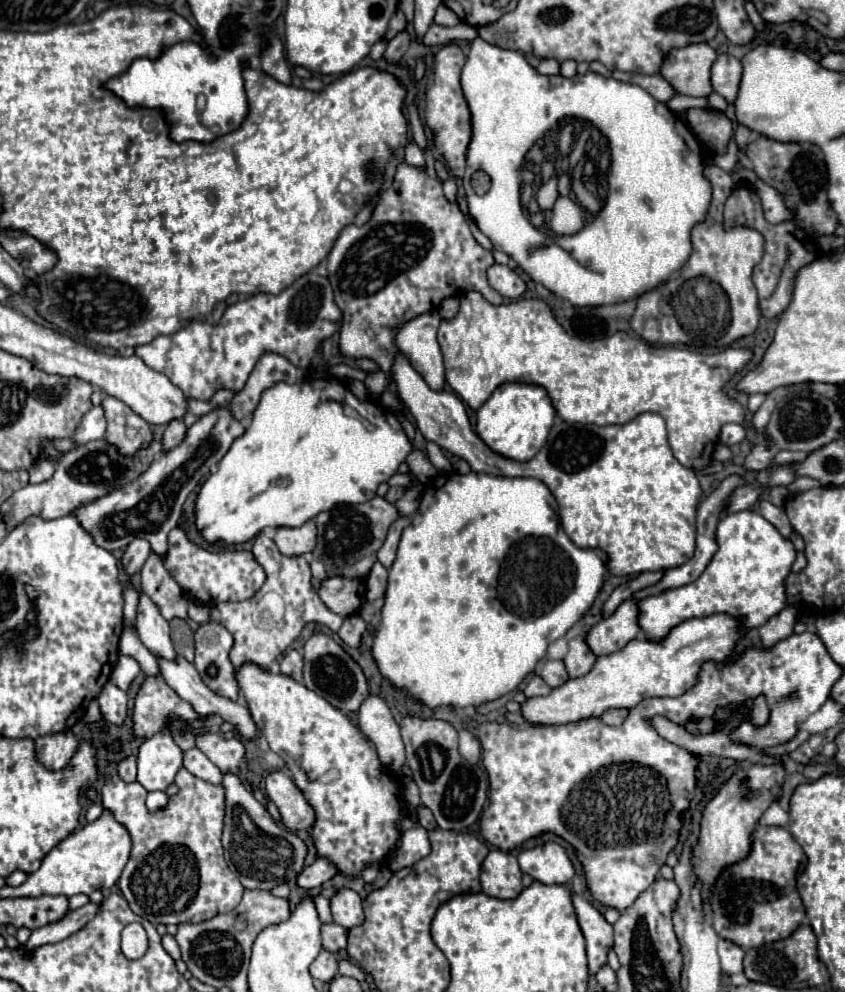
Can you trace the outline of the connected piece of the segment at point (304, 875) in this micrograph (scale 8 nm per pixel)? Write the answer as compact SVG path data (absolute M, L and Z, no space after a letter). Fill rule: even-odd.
M319 857L313 865L305 867L301 871L301 875L297 877L297 883L303 889L313 889L313 887L321 887L325 881L329 881L333 875L337 873L337 867L327 859L327 857Z

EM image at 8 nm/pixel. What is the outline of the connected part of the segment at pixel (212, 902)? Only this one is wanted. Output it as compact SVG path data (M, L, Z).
M109 761L101 771L105 777L103 789L101 789L103 807L111 809L115 819L129 829L131 841L133 841L131 857L119 879L121 893L127 899L127 903L131 905L131 909L137 915L147 917L153 925L157 925L157 923L163 923L163 925L201 923L215 915L233 911L239 905L245 889L239 883L239 877L235 877L235 873L231 873L227 869L227 863L223 859L221 831L223 831L223 817L225 817L225 787L207 783L207 781L191 775L185 767L181 767L175 777L175 785L179 787L179 793L173 795L163 809L149 813L145 807L147 791L137 781L125 783L117 773L115 761Z

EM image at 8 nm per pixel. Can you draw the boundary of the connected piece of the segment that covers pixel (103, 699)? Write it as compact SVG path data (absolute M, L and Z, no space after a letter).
M107 683L99 693L99 705L103 717L113 725L123 725L127 719L127 693Z

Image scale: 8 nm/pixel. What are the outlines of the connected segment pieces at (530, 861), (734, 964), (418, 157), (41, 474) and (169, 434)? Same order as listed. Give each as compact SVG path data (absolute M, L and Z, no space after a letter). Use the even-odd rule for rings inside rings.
M549 841L533 847L524 849L517 855L519 867L523 873L531 875L533 879L555 885L555 883L567 883L575 875L575 867L565 851L563 845Z
M719 939L719 959L721 959L721 969L723 973L731 975L731 973L741 973L743 971L743 957L745 957L745 951L727 941L727 939Z
M409 143L409 145L405 147L405 163L411 165L411 167L417 167L417 169L425 169L423 151L421 151L417 145Z
M39 459L33 465L33 473L29 473L29 483L43 483L53 475L53 471L55 471L55 467L49 465L47 459Z
M173 419L171 423L167 423L165 433L163 433L163 451L167 453L169 449L177 447L187 435L187 427L183 423L183 419Z

